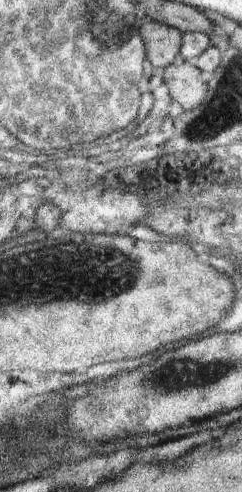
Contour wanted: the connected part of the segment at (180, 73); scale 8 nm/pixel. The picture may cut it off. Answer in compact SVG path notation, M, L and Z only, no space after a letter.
M184 61L180 65L169 65L163 74L164 84L169 88L169 96L179 104L183 104L183 110L195 110L204 103L208 96L208 83L201 78L203 71L190 61Z

